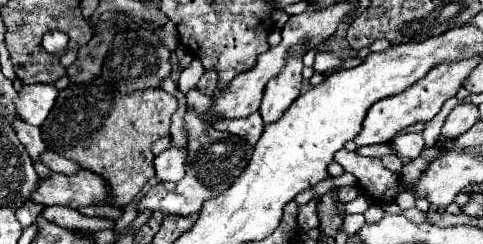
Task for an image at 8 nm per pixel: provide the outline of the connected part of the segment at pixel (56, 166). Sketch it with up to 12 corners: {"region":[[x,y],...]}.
{"region":[[49,152],[43,156],[51,172],[65,176],[77,174],[79,164]]}

